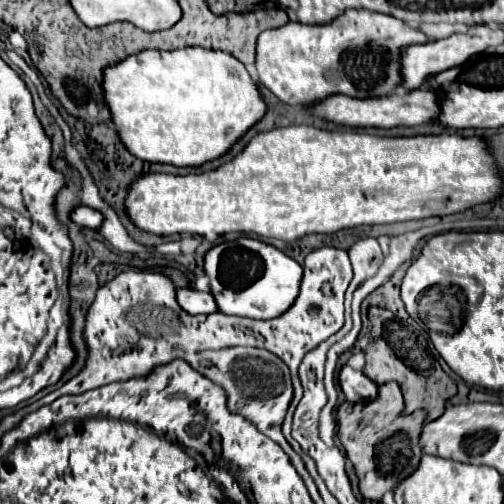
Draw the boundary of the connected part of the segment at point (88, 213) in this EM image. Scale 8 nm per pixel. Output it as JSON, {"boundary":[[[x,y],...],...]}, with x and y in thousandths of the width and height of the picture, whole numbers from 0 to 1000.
{"boundary":[[[159,409],[159,413],[151,413],[151,417],[143,421],[143,437],[147,437],[151,444],[167,448],[167,452],[187,452],[187,456],[194,456],[194,452],[202,448],[206,429],[202,429],[202,421],[194,421],[194,417],[179,417],[179,413],[171,413],[171,409]]]}

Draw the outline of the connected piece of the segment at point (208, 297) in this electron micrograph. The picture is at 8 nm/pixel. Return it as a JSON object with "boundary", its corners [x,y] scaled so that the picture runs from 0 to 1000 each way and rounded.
{"boundary":[[[357,571],[353,575],[353,603],[373,623],[421,623],[421,619],[433,619],[425,587],[417,579],[393,579],[385,571]]]}

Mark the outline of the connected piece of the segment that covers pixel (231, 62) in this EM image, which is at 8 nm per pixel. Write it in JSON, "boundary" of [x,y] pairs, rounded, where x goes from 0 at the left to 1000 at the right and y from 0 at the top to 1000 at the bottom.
{"boundary":[[[377,91],[341,103],[286,99],[206,139],[206,194],[246,290],[290,321],[401,329],[448,302],[528,226],[528,202],[488,131],[440,99]]]}

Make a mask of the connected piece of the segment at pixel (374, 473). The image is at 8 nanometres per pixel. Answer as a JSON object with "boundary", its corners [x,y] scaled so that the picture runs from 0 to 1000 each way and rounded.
{"boundary":[[[786,758],[754,766],[750,786],[734,802],[679,802],[671,810],[671,865],[687,889],[687,905],[706,929],[714,952],[714,976],[730,992],[758,992],[758,984],[790,964],[806,944],[829,929],[837,893],[829,869],[841,845],[845,821],[837,813],[806,825],[802,790]]]}

